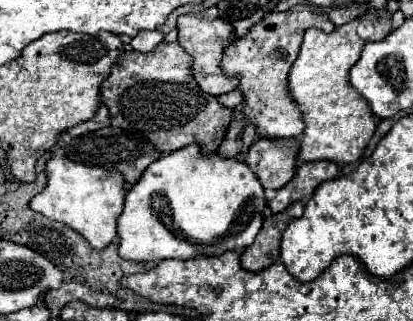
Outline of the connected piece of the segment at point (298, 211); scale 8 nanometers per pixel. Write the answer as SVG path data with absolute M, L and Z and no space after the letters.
M294 202L288 210L266 218L256 240L254 240L254 244L248 246L240 254L240 266L250 270L250 272L260 272L260 270L268 268L270 264L274 264L278 260L278 254L280 254L282 230L286 228L286 224L292 218L302 216L302 210L304 210L302 202Z

